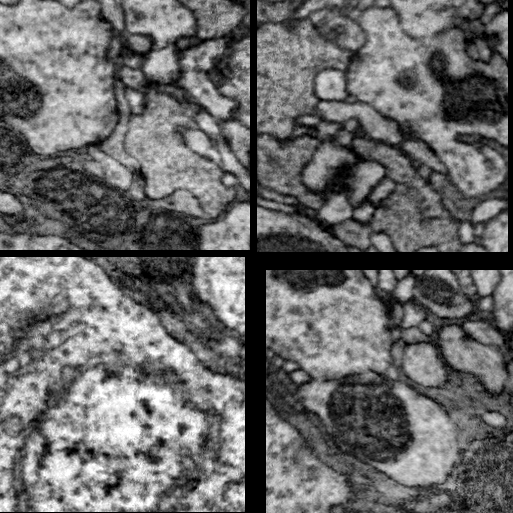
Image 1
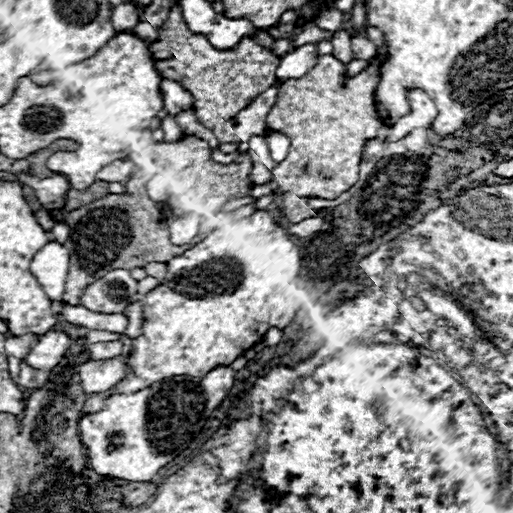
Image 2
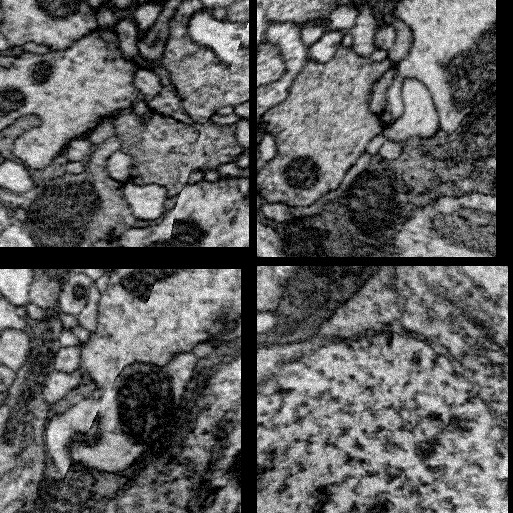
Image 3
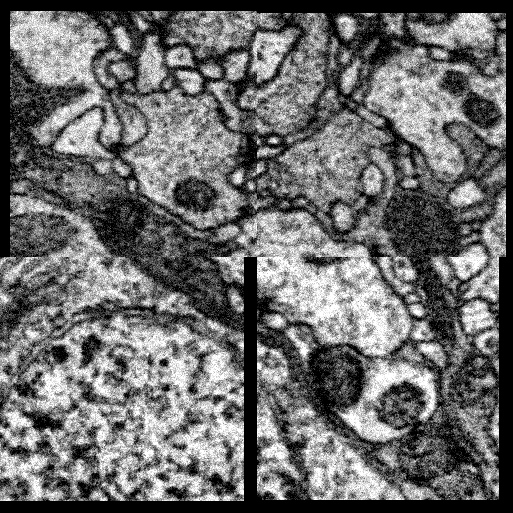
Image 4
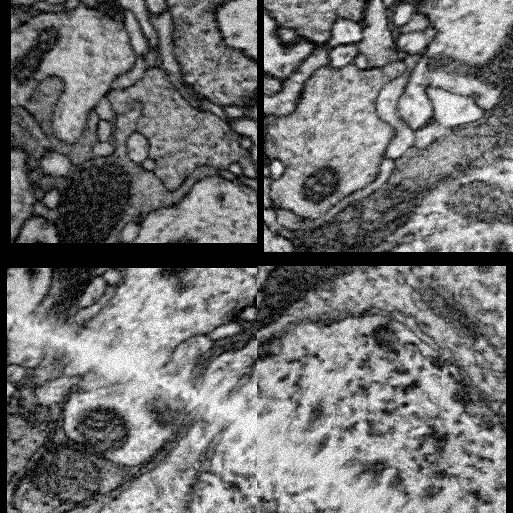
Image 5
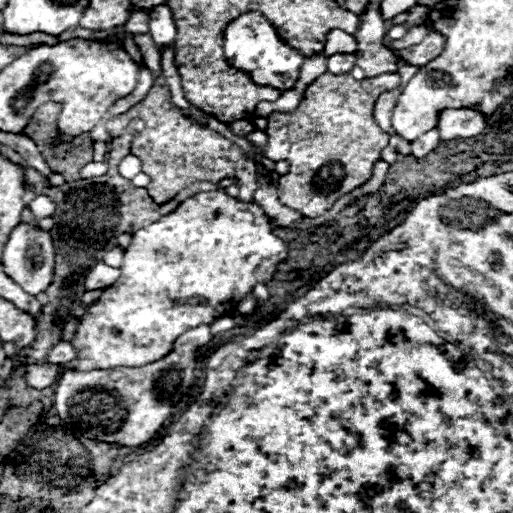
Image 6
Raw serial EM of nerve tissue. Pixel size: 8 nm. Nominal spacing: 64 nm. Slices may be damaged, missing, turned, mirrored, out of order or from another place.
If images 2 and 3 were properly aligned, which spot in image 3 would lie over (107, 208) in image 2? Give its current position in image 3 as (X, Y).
(65, 190)

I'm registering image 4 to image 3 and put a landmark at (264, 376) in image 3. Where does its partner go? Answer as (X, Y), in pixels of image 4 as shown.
(237, 365)

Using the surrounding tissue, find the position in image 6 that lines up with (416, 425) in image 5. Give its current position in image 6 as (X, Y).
(431, 430)

